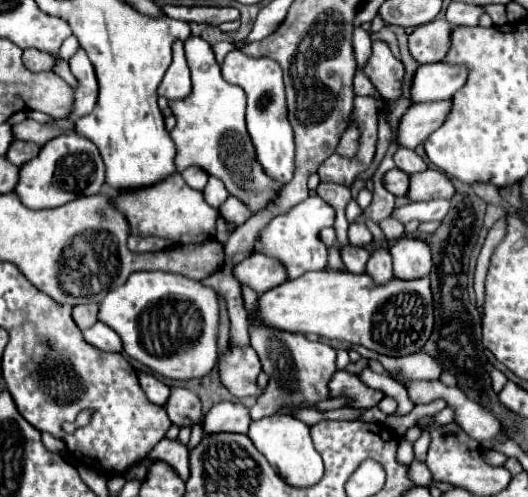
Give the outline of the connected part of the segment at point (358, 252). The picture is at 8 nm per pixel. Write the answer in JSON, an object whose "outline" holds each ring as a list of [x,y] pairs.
{"outline":[[[345,245],[341,249],[341,259],[345,263],[345,269],[351,273],[363,273],[365,271],[365,263],[369,259],[369,251],[363,247],[355,247],[355,245]]]}

